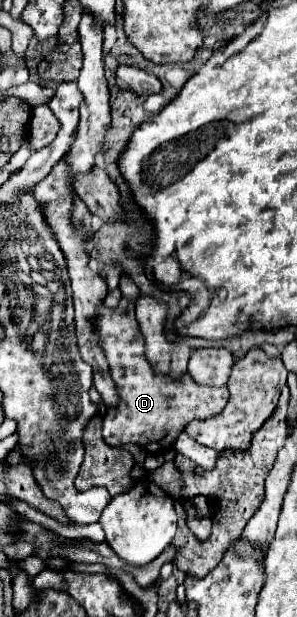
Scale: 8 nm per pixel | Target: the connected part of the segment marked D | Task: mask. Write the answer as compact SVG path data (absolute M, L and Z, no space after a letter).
M121 297L115 309L97 305L95 327L99 333L99 347L109 363L111 379L119 393L119 405L107 409L103 419L103 439L111 447L137 445L147 453L167 453L173 449L175 439L191 419L207 419L223 411L229 399L225 387L199 385L189 373L171 377L157 373L145 357L145 339L135 319L135 305L131 299Z

